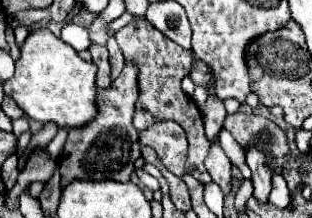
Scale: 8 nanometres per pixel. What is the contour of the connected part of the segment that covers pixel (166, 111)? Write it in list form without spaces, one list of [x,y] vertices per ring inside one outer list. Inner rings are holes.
[[[139,16],[131,24],[117,30],[115,40],[117,40],[119,48],[123,50],[125,60],[135,64],[139,70],[139,78],[137,78],[139,98],[135,104],[133,126],[141,132],[141,130],[145,130],[151,124],[161,122],[161,120],[175,120],[177,124],[181,124],[185,134],[187,134],[187,140],[189,140],[189,152],[187,152],[187,164],[185,164],[187,172],[203,184],[211,182],[211,176],[207,174],[207,170],[203,166],[203,160],[207,156],[211,142],[205,138],[203,118],[201,118],[201,112],[199,112],[195,100],[181,90],[181,80],[189,74],[193,58],[195,58],[193,50],[185,50],[177,42],[169,40],[145,16]]]

